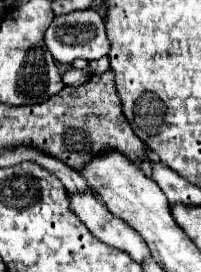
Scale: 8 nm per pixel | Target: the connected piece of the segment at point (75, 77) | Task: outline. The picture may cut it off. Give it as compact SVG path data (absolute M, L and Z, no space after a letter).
M72 68L72 70L66 70L66 72L64 72L62 80L64 80L64 84L68 84L68 86L80 86L80 84L84 84L84 82L88 80L88 74L92 74L90 68L84 68L84 70Z

